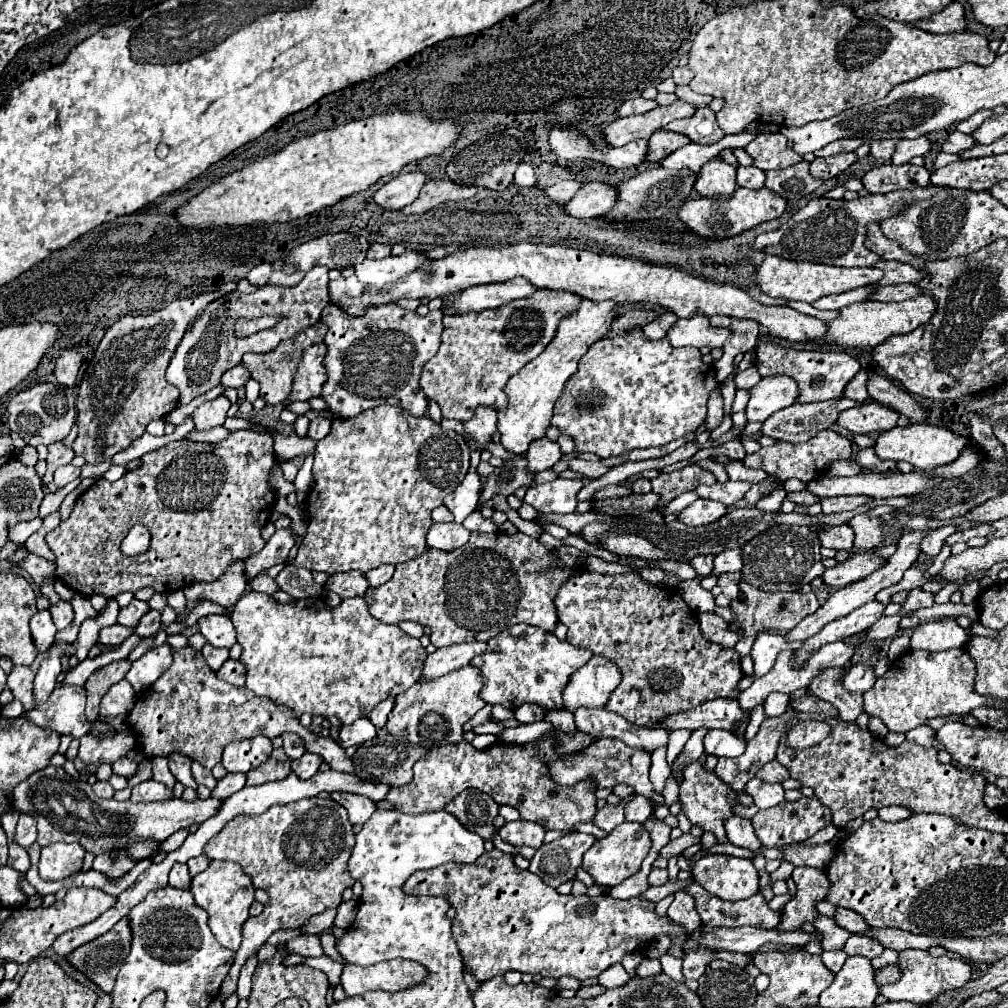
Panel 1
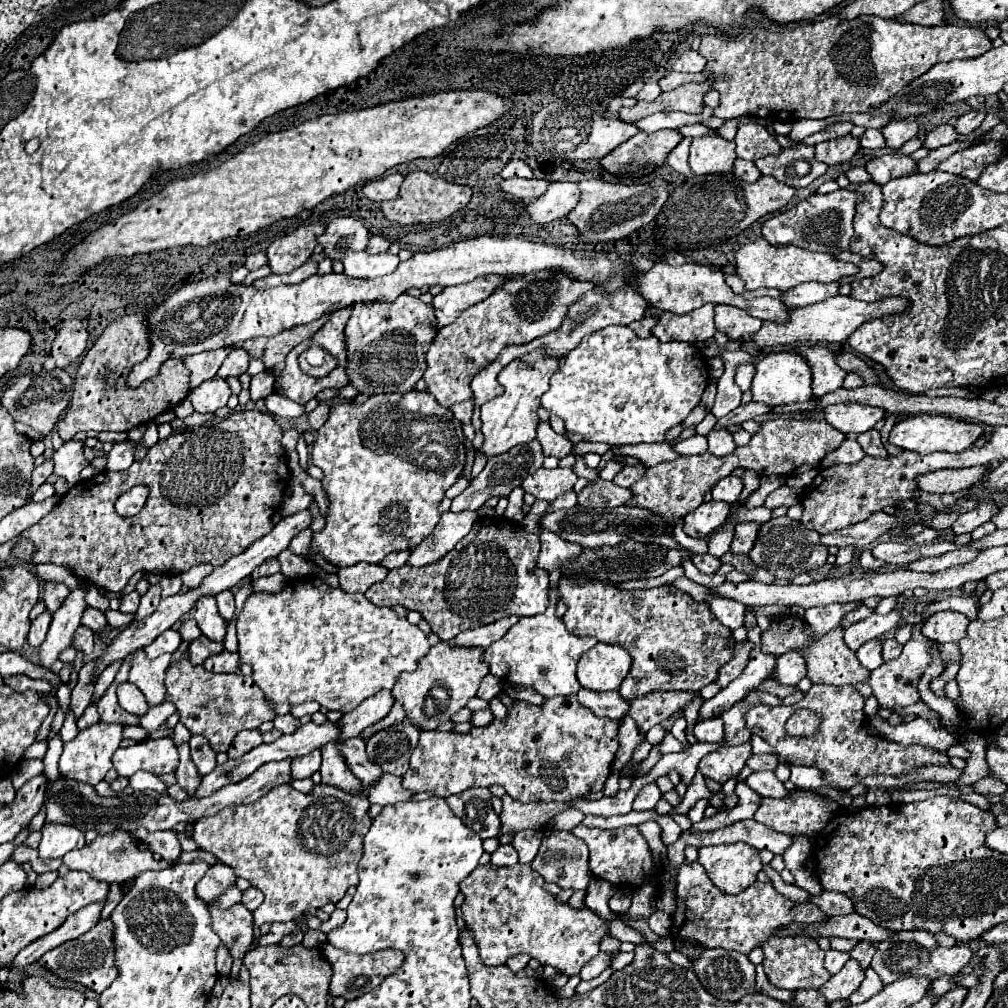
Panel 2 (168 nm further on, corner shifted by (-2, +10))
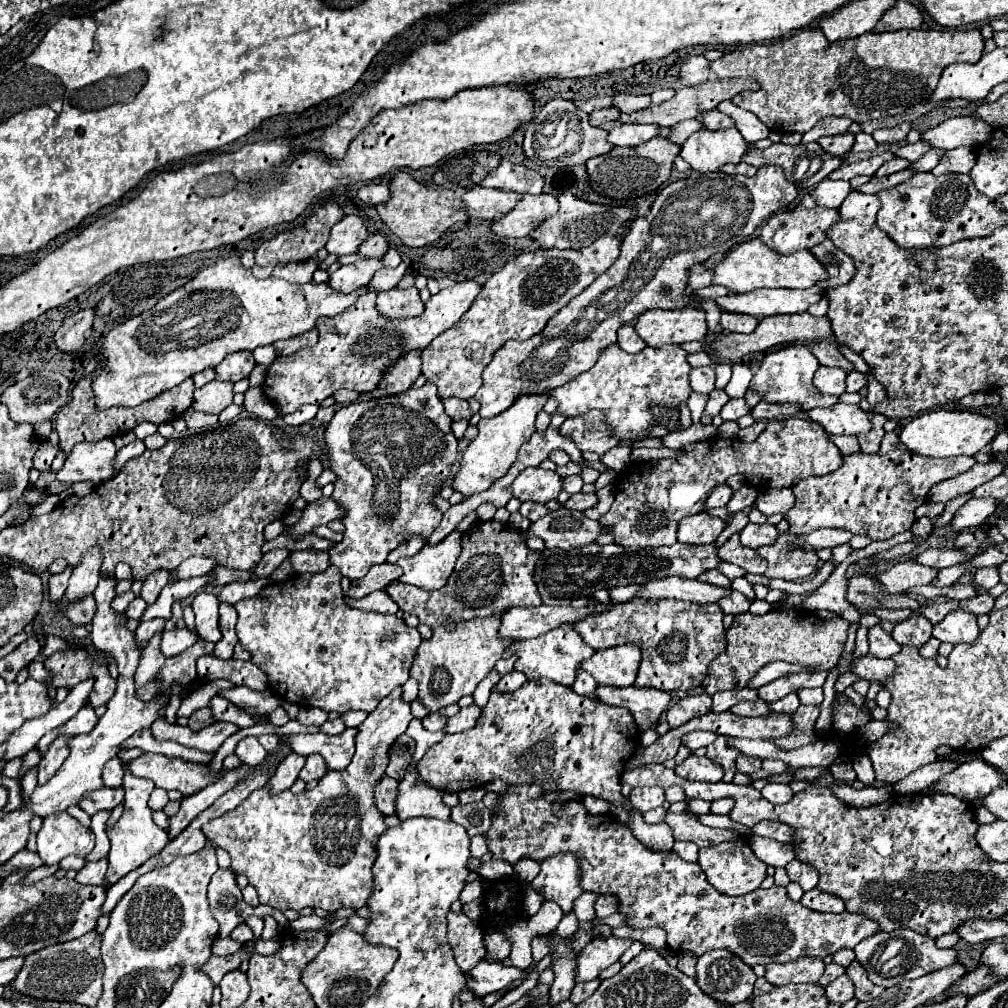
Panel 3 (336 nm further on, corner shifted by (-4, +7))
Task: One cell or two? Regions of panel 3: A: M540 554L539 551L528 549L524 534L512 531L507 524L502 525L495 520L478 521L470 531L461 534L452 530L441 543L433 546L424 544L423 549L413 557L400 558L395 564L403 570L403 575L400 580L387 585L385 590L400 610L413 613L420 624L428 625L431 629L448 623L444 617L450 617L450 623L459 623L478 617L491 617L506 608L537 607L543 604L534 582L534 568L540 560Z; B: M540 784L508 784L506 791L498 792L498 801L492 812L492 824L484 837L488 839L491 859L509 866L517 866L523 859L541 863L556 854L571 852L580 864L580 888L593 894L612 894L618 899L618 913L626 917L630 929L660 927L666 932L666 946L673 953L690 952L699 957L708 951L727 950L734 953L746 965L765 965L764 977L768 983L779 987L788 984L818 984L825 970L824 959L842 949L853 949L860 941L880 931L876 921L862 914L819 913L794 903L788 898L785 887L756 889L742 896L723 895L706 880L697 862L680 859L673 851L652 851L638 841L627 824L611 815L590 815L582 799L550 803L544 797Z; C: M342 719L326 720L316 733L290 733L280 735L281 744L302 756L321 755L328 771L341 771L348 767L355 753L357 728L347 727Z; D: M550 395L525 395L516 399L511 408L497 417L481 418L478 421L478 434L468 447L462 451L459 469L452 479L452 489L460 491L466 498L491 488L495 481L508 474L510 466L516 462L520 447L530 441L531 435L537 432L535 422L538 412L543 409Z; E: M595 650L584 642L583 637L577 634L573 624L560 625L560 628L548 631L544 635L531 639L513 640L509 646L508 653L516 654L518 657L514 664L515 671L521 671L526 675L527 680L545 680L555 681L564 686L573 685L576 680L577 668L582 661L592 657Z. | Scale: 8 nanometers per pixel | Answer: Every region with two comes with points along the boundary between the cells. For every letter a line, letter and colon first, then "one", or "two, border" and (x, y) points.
A: two, border (462, 534), (460, 552), (451, 573), (442, 586), (430, 591), (399, 582)
B: two, border (821, 959), (818, 956), (800, 956), (789, 961), (772, 961), (765, 966)
C: two, border (347, 728), (334, 735), (323, 731), (320, 732)
D: one
E: one

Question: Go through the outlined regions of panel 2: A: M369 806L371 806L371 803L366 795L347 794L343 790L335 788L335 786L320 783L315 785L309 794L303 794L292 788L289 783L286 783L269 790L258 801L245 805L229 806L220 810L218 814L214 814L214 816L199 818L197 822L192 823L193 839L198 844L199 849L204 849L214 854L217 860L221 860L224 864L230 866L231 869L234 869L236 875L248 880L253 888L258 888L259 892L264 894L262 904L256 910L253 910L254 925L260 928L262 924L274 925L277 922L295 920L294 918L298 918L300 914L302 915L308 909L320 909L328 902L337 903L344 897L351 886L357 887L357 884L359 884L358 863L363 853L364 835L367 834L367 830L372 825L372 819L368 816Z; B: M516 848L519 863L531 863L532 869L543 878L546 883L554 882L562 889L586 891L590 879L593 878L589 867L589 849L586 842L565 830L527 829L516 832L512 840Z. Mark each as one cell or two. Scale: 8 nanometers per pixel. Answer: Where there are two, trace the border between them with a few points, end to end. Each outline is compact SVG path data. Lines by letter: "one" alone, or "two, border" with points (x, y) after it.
A: one
B: two, border (544, 831), (538, 847), (531, 862)

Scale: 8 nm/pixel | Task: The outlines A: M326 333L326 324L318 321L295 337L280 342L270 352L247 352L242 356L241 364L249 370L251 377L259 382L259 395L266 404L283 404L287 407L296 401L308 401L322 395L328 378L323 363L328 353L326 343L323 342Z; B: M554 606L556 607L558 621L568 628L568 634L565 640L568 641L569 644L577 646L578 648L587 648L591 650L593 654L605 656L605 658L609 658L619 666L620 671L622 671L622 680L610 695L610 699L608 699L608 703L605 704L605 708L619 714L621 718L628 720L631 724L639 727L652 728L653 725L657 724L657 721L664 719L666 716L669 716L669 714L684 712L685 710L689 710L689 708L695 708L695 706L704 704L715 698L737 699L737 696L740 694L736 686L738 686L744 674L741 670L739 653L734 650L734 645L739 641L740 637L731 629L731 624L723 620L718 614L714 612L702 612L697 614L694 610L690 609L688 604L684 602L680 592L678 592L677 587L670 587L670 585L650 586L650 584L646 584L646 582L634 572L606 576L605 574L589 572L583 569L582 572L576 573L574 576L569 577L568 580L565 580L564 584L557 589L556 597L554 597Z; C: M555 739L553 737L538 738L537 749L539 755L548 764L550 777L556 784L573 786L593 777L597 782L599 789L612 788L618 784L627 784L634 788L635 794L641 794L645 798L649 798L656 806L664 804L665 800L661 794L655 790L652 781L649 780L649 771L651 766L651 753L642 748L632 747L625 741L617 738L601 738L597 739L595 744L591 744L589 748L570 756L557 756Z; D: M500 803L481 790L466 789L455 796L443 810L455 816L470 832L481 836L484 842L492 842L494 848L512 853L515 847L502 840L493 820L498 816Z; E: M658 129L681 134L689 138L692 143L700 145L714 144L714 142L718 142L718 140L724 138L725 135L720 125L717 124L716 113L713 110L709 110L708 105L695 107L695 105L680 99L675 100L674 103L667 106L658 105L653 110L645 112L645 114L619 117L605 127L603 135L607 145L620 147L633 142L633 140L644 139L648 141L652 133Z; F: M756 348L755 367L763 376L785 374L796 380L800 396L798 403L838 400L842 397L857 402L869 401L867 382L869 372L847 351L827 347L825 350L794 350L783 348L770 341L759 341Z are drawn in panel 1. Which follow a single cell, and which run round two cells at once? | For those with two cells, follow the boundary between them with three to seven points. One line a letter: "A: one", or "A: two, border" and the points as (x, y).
A: two, border (322, 342), (311, 343), (300, 353), (295, 372), (292, 376), (291, 388), (283, 403)
B: two, border (697, 614), (698, 625), (701, 633), (706, 638), (726, 647), (734, 648)
C: one
D: one
E: two, border (697, 107), (688, 117), (672, 120), (660, 128)
F: two, border (861, 369), (847, 382), (843, 388), (843, 396)

